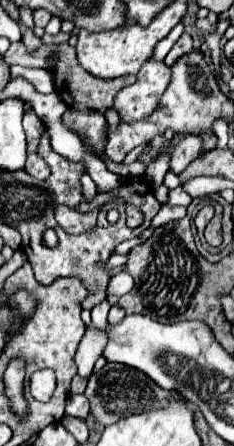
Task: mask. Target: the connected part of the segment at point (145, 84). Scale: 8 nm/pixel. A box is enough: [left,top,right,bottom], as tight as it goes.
[113,60,171,124]

